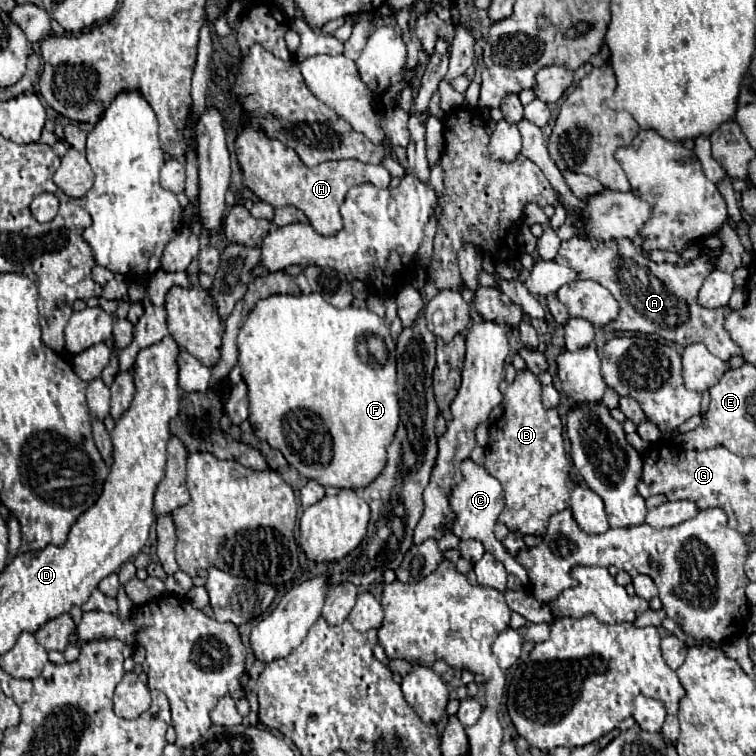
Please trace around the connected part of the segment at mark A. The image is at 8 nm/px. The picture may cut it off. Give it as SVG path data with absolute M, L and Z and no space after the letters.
M522 119L518 123L520 135L522 135L522 155L534 161L550 185L562 195L564 209L568 215L578 215L574 221L574 237L568 241L562 241L556 263L570 267L576 271L576 279L592 279L604 285L614 299L620 305L618 319L614 323L604 325L606 331L640 331L640 333L656 333L668 341L674 341L682 347L692 345L692 343L704 343L708 351L724 361L728 361L732 355L738 353L738 345L730 339L730 333L724 329L724 319L728 315L728 307L718 307L718 309L706 309L698 305L696 295L698 289L710 271L716 269L716 259L712 257L710 249L702 249L700 255L688 263L682 265L672 265L672 263L654 263L648 259L630 239L612 239L612 241L598 241L590 239L584 233L584 223L588 219L586 207L588 203L584 199L578 199L570 187L566 185L562 173L554 165L554 161L548 155L546 149L546 139L534 123Z

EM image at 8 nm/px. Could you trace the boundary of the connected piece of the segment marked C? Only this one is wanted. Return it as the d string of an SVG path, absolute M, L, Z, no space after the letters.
M466 459L460 463L464 481L460 485L454 487L452 495L450 495L450 505L452 511L456 513L456 521L450 525L450 533L458 535L460 539L478 539L482 541L484 549L490 551L498 561L502 561L506 565L508 571L508 589L512 591L524 591L528 587L528 575L524 571L522 565L518 565L514 561L514 557L510 557L510 553L504 549L504 545L494 537L494 525L498 521L500 511L504 509L504 491L498 479L494 479L484 467L476 465L474 461Z

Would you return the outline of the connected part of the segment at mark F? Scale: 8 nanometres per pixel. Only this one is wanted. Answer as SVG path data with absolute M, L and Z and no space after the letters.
M318 293L272 295L258 301L244 321L238 351L256 435L282 451L300 475L324 487L364 489L382 473L386 449L400 423L400 403L396 395L396 343L376 313L352 305L336 309Z

